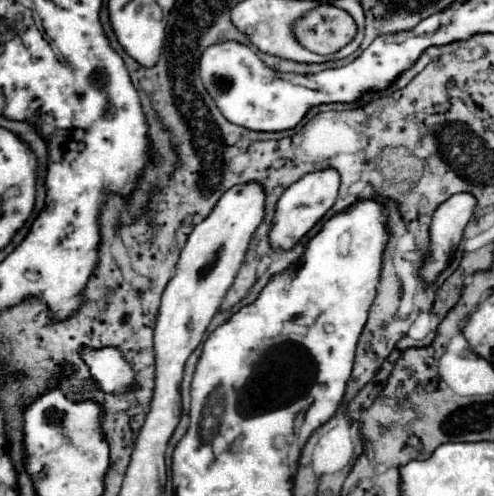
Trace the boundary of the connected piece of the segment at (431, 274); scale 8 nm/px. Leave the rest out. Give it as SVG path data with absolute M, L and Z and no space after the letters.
M461 192L451 196L435 210L429 228L429 254L419 270L419 276L425 284L433 284L447 268L449 258L463 238L463 230L473 214L473 208L475 198Z

